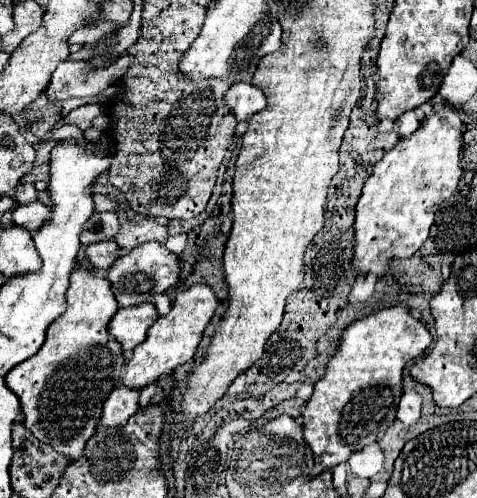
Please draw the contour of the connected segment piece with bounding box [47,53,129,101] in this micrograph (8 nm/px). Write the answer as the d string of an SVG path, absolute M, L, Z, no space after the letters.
M127 53L119 59L119 63L111 65L111 71L103 69L89 69L85 61L71 61L65 59L57 65L51 83L49 83L49 99L69 99L69 97L93 97L99 95L103 89L113 85L117 77L121 77L129 69Z

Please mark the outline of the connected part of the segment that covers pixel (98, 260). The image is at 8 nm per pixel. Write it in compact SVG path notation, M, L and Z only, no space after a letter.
M101 241L101 243L93 243L87 247L87 259L91 261L91 265L99 271L109 271L113 267L113 263L119 259L117 255L119 245L115 241Z

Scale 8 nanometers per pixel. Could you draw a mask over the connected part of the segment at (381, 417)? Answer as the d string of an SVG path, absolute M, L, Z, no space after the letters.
M399 303L385 307L369 317L361 317L343 329L339 337L337 353L327 363L327 373L315 383L315 391L303 409L303 435L315 457L315 469L311 475L327 471L349 459L353 451L377 441L377 437L393 425L397 403L403 393L403 369L417 357L421 357L431 345L431 333L425 321L415 319L407 305Z

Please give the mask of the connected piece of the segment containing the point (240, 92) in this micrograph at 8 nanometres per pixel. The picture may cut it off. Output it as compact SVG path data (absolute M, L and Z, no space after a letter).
M247 81L233 83L225 99L227 99L227 107L235 113L239 121L247 121L251 115L267 107L267 97L261 91L261 87Z

